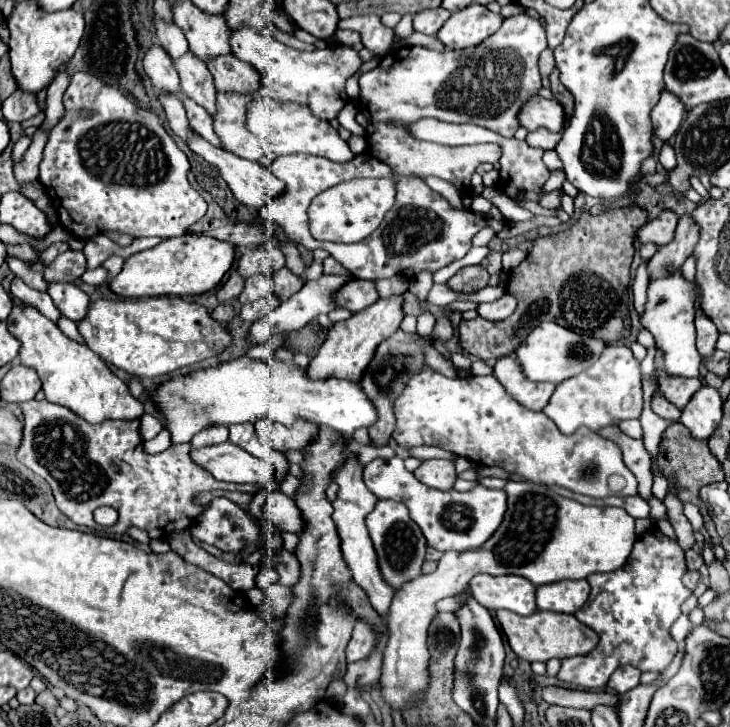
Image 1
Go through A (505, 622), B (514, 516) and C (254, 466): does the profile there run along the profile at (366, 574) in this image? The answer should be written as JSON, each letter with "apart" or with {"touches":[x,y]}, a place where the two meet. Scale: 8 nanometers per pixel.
{"A":"apart","B":{"touches":[390,604]},"C":"apart"}

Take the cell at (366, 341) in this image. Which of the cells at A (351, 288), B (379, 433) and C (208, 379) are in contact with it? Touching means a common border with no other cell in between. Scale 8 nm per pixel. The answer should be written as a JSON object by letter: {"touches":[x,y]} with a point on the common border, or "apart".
{"A":{"touches":[365,307]},"B":{"touches":[375,351]},"C":{"touches":[329,377]}}

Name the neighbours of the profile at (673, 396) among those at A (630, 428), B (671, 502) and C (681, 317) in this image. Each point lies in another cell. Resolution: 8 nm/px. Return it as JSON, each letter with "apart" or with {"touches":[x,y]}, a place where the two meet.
{"A":"apart","B":"apart","C":{"touches":[678,376]}}

